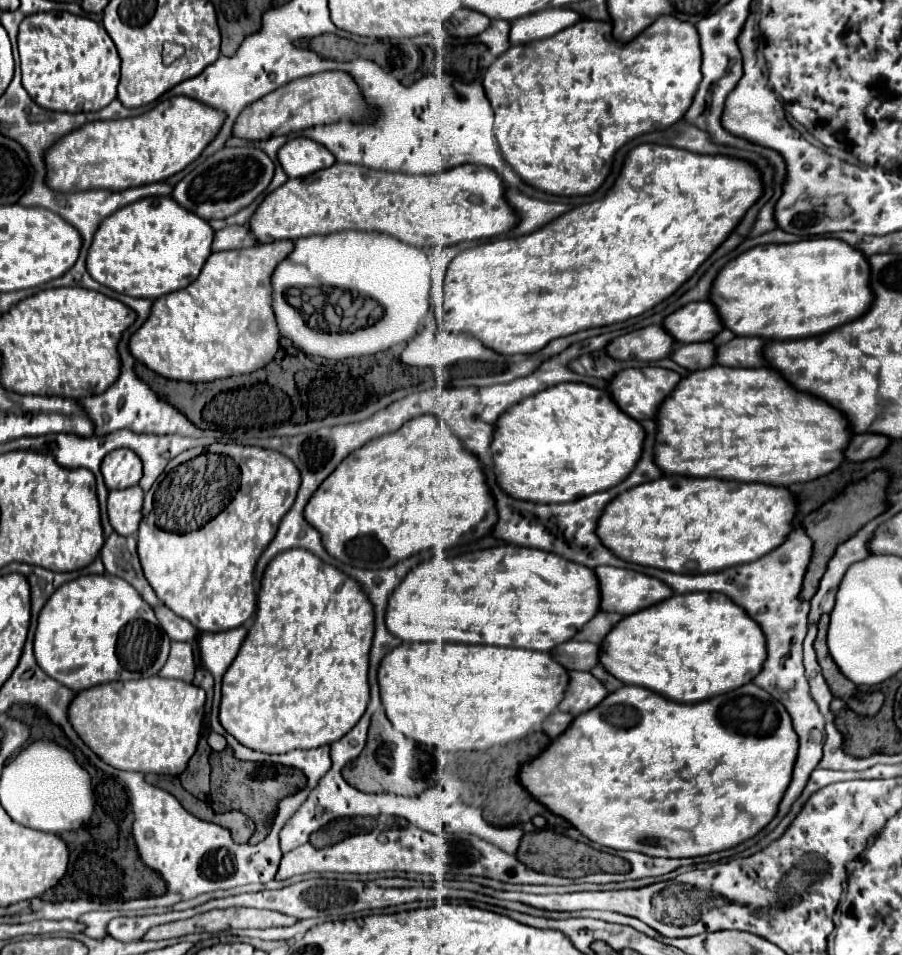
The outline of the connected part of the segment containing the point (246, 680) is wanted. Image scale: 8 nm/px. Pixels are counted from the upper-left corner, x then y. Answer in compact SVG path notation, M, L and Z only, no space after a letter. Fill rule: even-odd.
M301 548L281 552L277 554L265 568L263 578L261 578L261 588L257 594L257 612L255 612L255 622L249 628L233 664L227 668L223 682L221 682L221 704L219 704L219 722L221 726L235 736L241 744L245 744L251 750L265 752L265 754L285 754L295 748L319 748L325 744L331 744L339 740L343 734L347 734L353 724L363 716L367 702L369 702L369 684L367 684L367 670L369 670L369 648L373 640L373 606L361 592L359 584L345 576L341 570L335 566L329 566L321 562L317 556L311 552L305 552Z

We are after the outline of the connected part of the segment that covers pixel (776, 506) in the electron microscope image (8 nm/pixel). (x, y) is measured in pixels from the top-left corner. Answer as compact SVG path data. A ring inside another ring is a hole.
M665 474L613 498L597 522L597 536L617 558L631 564L651 566L675 574L719 572L735 564L753 562L759 556L765 556L769 550L777 548L785 540L785 534L789 534L793 512L795 500L787 488Z

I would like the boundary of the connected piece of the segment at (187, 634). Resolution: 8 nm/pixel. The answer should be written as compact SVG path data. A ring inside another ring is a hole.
M153 606L153 612L161 624L161 628L165 630L165 634L171 640L181 640L181 642L195 642L197 630L193 628L191 622L181 620L179 616L175 616L167 606Z

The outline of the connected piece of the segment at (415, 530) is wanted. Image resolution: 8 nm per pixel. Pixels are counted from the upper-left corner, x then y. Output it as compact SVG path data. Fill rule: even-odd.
M433 414L413 418L397 432L379 436L351 452L321 482L317 492L313 492L303 516L321 534L321 542L329 556L341 564L367 570L391 568L399 560L421 550L447 550L451 546L469 544L489 534L497 522L495 500L485 484L477 456L469 454L461 440L453 438L445 422Z

